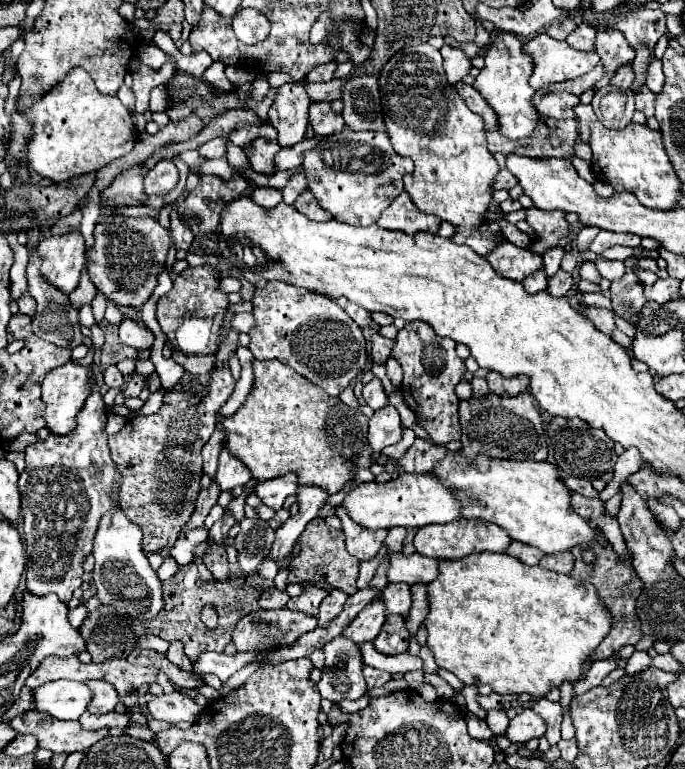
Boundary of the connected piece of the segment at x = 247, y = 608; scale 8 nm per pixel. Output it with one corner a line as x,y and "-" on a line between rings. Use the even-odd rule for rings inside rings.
204,543
200,547
196,547
194,561
188,567
180,567
180,571
172,579
168,579
168,581
162,583
164,597
166,597
164,617
172,625
178,625
180,627
180,635
182,637
192,637
192,639
180,639
184,643
184,651
190,657
190,661
194,661
202,651
222,653
224,647
232,641
232,631
234,631
236,623
242,617
246,617
246,613
252,613
252,611
258,611
260,609
258,597
256,597
257,591
252,586
246,583
242,586
232,586
226,581
219,582
213,579
212,574
208,571
204,563
202,563
202,559
200,559
202,549
206,549
-
208,603
214,603
214,607
218,611
218,617
220,617
220,623
218,623
216,629
212,629
212,639
202,639
202,631
206,631
208,627
202,623
200,613
202,613
202,607
208,605
-
198,633
200,633
200,639
194,639
194,637
198,637

